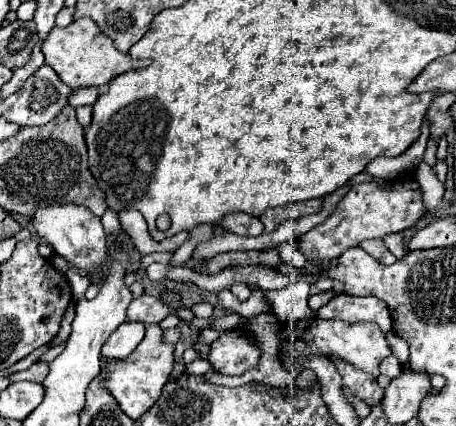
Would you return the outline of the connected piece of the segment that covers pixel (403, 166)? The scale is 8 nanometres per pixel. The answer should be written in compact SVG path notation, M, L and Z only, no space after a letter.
M429 122L421 124L423 132L421 136L399 156L387 158L387 156L377 156L369 166L367 172L375 178L383 178L383 180L397 180L403 174L407 174L409 170L415 170L419 166L419 162L423 160L423 152L427 148L427 140L429 140Z

